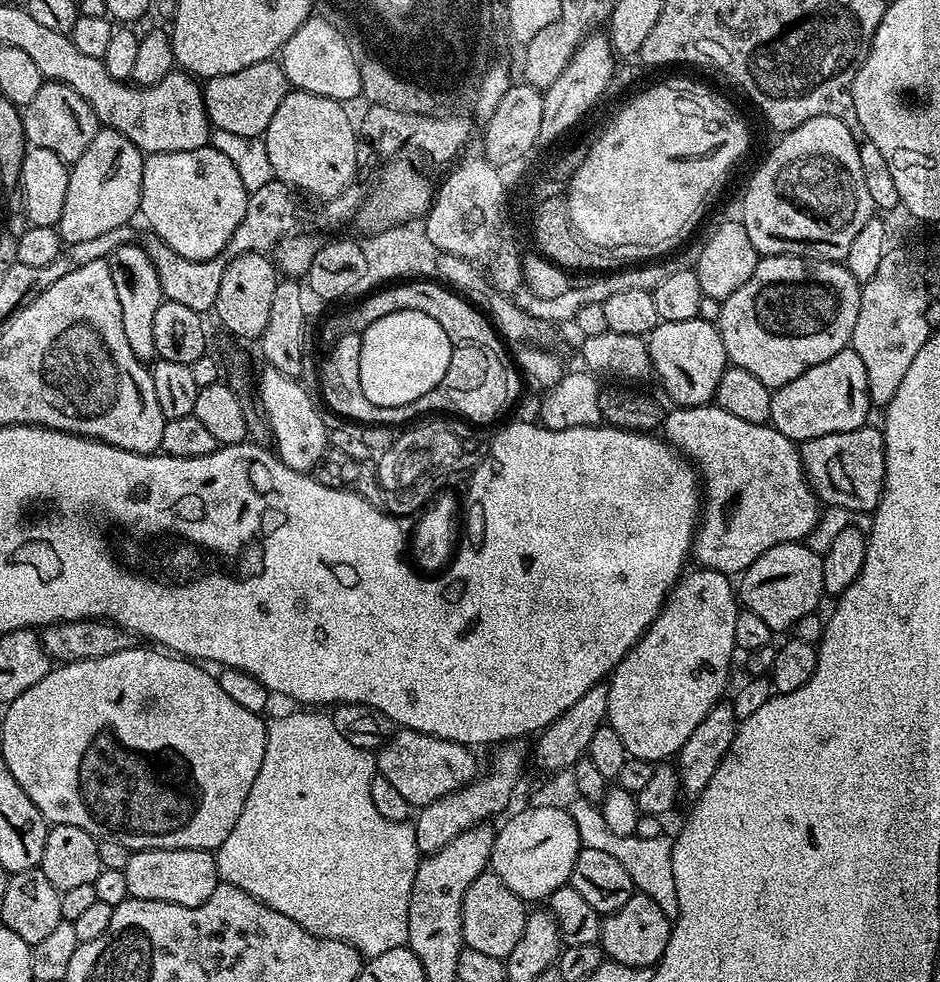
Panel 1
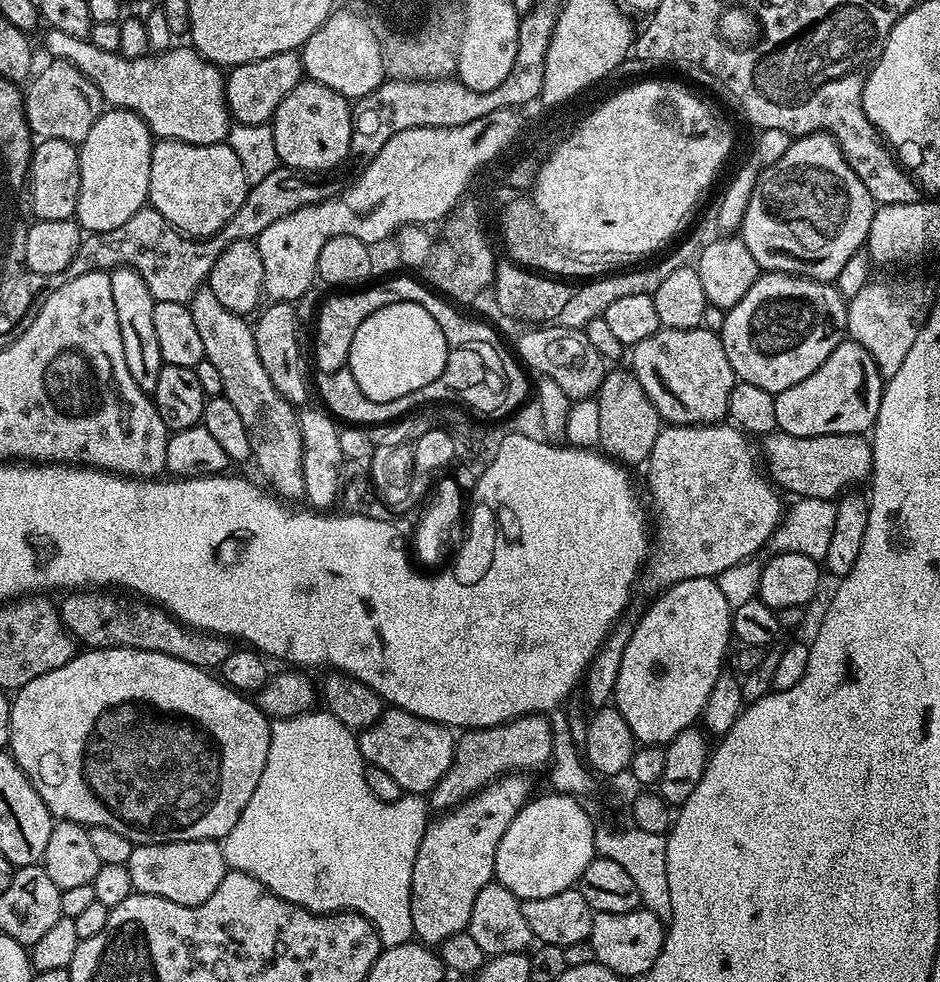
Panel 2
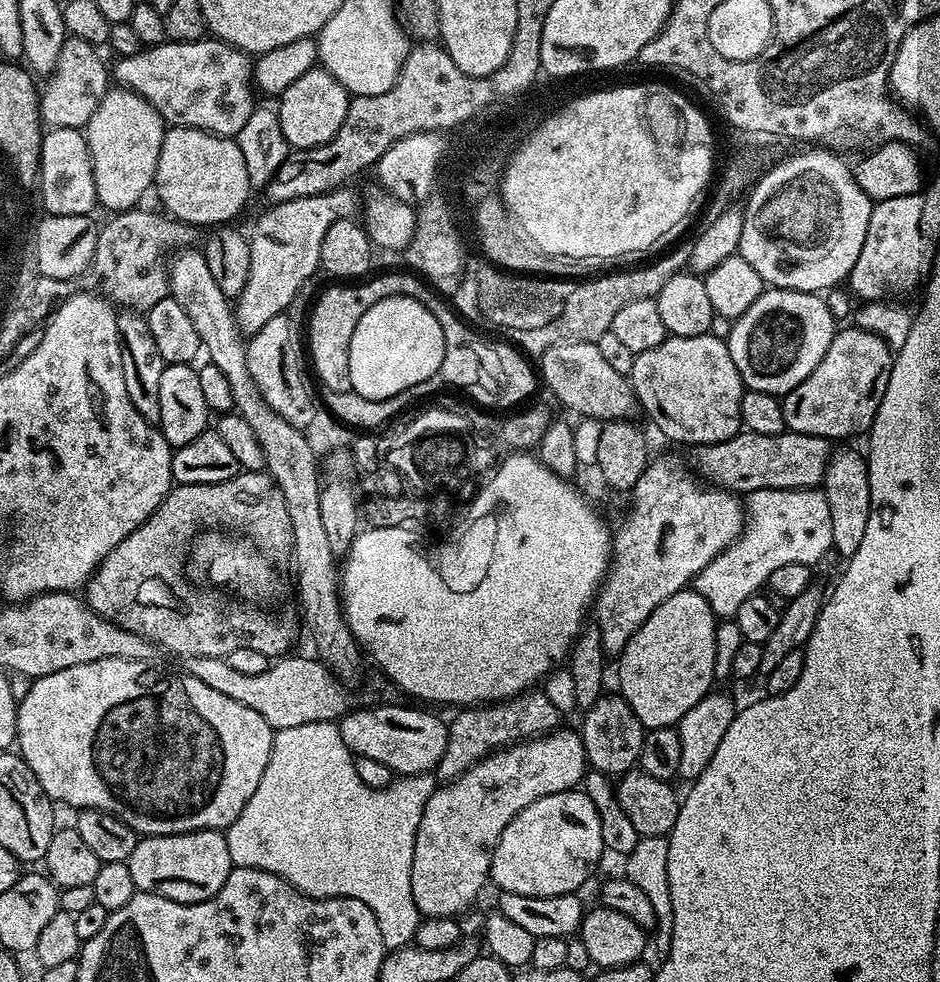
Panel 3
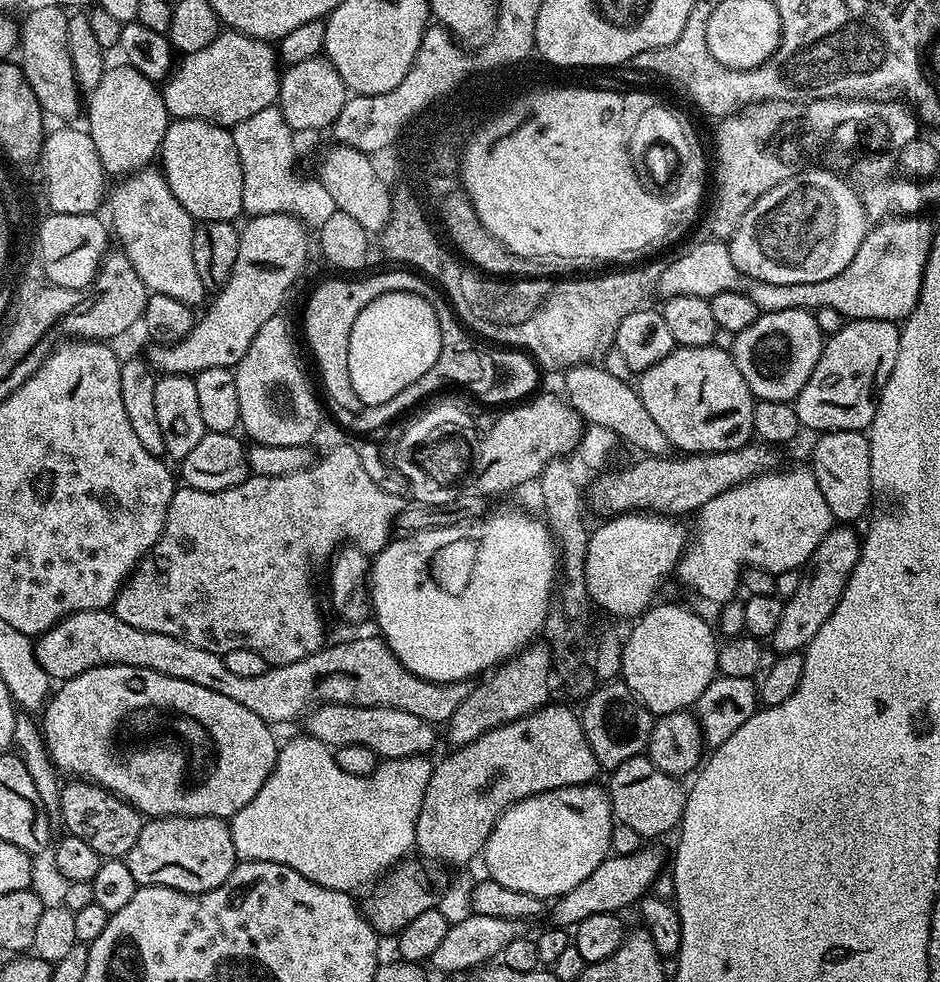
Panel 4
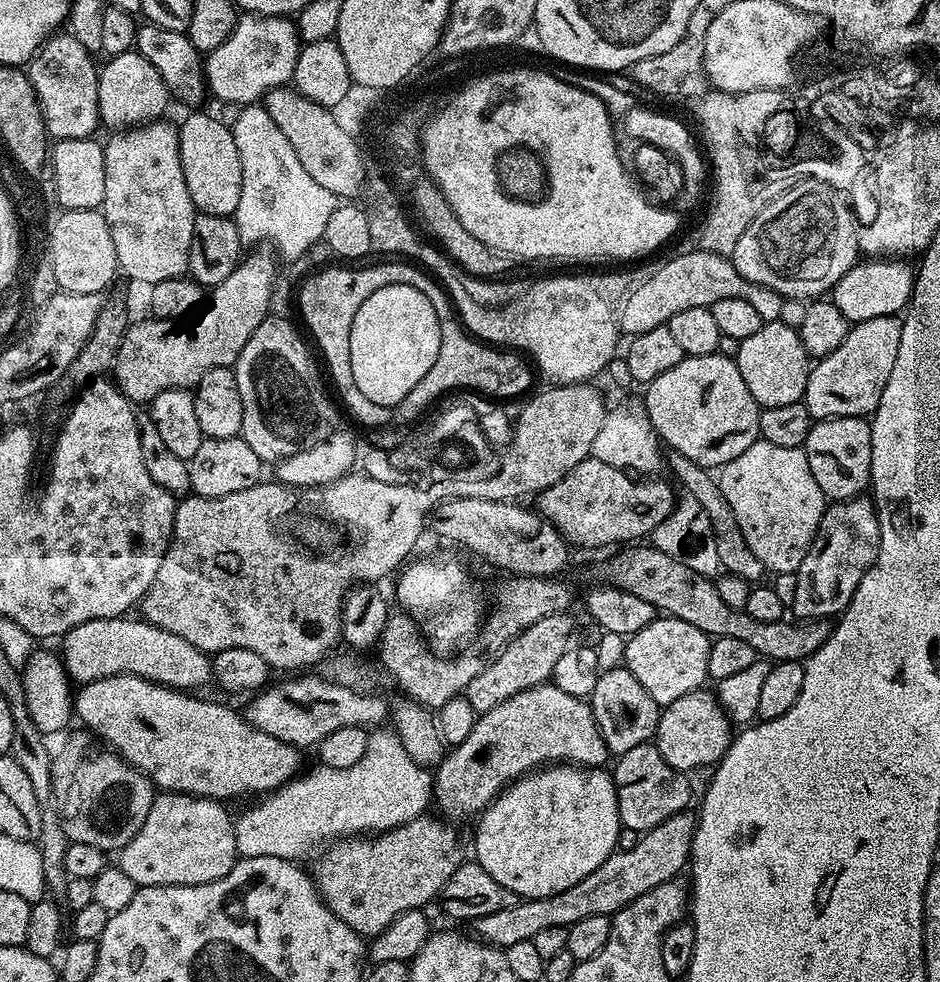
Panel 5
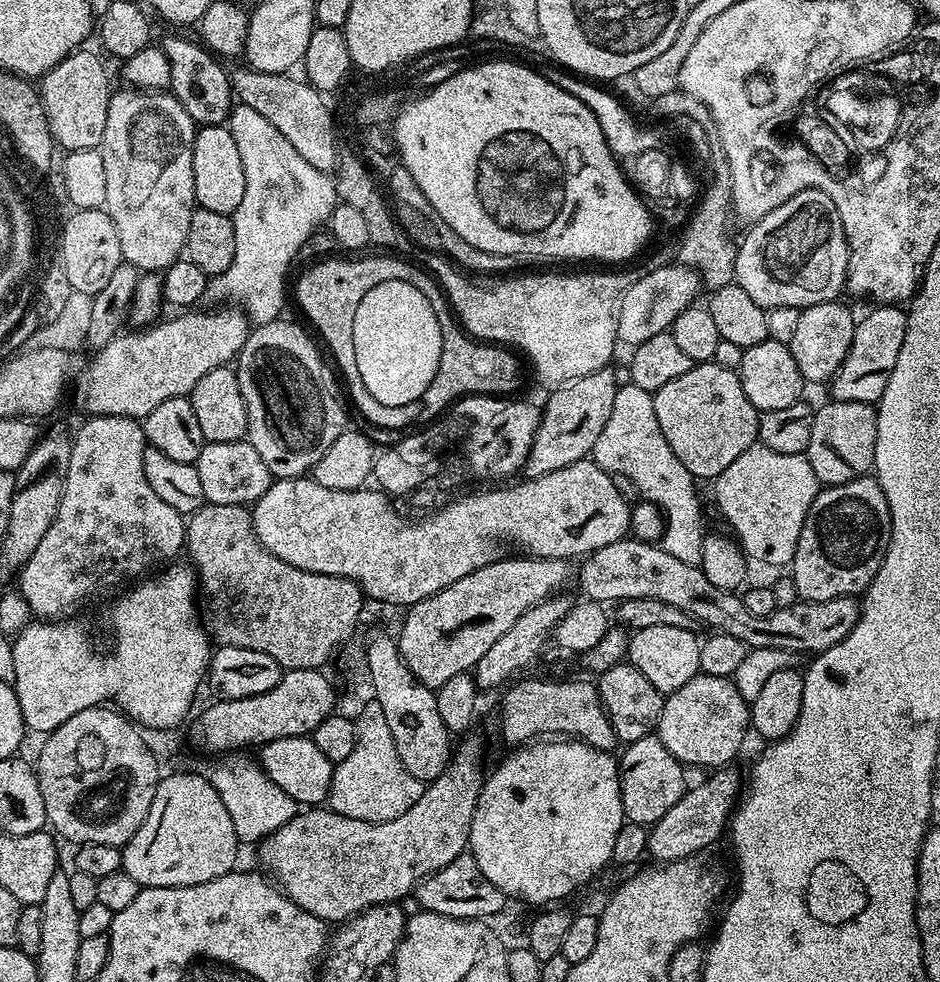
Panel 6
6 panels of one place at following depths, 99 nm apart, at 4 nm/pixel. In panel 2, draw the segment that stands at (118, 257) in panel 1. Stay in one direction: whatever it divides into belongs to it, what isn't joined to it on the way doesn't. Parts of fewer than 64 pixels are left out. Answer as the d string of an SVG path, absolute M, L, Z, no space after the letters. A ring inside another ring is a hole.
M121 266L111 269L110 291L114 294L114 310L118 313L118 330L122 330L122 351L126 353L126 367L143 392L155 393L158 374L165 365L154 331L156 301L152 299L142 274L138 274L138 270L133 268Z

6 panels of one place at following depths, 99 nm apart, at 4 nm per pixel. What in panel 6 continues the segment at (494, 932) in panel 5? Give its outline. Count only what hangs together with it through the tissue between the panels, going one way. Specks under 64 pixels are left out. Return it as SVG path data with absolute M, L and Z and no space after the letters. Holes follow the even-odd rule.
M725 766L705 775L702 786L694 786L685 790L682 798L678 798L678 802L674 802L674 806L670 806L670 810L666 810L666 814L662 814L662 818L658 818L658 822L651 825L650 831L647 833L646 852L649 857L652 855L656 859L653 861L687 860L700 854L703 848L710 847L723 832L725 835L738 803L738 797L742 792L742 776L739 776L734 769L735 767Z

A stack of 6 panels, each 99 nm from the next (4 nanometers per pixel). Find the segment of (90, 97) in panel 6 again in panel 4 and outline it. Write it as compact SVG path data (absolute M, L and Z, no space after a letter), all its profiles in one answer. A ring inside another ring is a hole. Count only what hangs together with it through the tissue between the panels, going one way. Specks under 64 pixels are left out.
M59 3L44 4L36 8L24 24L19 25L20 42L18 45L18 64L24 71L30 88L37 95L38 102L49 117L57 116L57 121L72 122L76 115L82 112L82 89L76 82L76 74L70 50L66 42L69 13L61 8Z

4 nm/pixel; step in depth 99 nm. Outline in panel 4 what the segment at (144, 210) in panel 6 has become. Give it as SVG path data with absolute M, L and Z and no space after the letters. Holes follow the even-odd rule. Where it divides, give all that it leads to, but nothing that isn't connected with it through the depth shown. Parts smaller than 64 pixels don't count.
M149 166L123 177L117 184L120 185L110 192L110 224L115 239L116 236L120 239L119 247L130 258L144 287L149 293L170 294L170 298L178 298L183 304L203 305L206 289L198 276L198 266L194 266L192 253L194 221L174 196L174 190L170 190L163 171Z

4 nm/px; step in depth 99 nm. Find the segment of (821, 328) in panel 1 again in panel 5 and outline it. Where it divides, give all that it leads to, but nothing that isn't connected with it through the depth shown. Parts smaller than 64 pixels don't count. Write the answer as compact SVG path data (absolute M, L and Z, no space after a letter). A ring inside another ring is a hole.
M765 322L758 334L750 334L750 338L740 341L740 349L734 357L746 386L750 386L750 394L754 394L761 408L790 406L804 399L810 357L799 331L784 323Z

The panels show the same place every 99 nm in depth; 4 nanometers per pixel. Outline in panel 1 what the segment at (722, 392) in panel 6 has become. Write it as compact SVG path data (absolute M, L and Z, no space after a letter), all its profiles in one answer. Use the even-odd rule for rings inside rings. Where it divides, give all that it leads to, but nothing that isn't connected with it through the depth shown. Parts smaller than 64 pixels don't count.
M699 318L686 322L661 320L646 339L655 379L660 379L673 405L685 408L715 401L718 382L722 382L724 369L730 364L717 325Z

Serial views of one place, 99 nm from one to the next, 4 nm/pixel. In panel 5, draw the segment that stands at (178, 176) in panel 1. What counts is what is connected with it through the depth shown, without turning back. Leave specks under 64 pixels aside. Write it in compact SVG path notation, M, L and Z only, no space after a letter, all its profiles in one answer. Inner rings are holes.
M192 110L184 121L179 121L180 157L182 158L182 174L186 174L186 190L190 190L190 198L194 202L197 213L232 216L238 206L238 198L242 198L242 158L238 158L238 146L234 146L232 129L223 124L216 116L207 116L204 110Z

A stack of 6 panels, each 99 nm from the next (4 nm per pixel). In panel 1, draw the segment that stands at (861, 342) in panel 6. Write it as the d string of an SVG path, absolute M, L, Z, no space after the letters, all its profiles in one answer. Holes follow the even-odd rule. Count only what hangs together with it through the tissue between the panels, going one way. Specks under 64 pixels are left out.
M852 347L842 349L834 358L826 358L818 366L810 366L794 382L775 389L770 402L771 425L786 438L803 442L822 438L822 434L838 434L863 428L869 423L868 408L873 407L866 382L866 366Z

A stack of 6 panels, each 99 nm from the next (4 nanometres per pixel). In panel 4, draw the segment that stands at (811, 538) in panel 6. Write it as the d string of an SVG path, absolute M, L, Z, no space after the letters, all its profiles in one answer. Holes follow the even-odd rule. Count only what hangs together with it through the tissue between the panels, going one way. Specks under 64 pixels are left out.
M833 526L818 542L818 550L814 550L812 559L803 569L798 590L784 600L782 619L778 622L778 630L770 637L773 653L798 652L808 647L809 642L818 634L822 622L830 618L830 614L838 606L842 594L848 585L850 574L860 557L861 537L856 536L852 526Z

